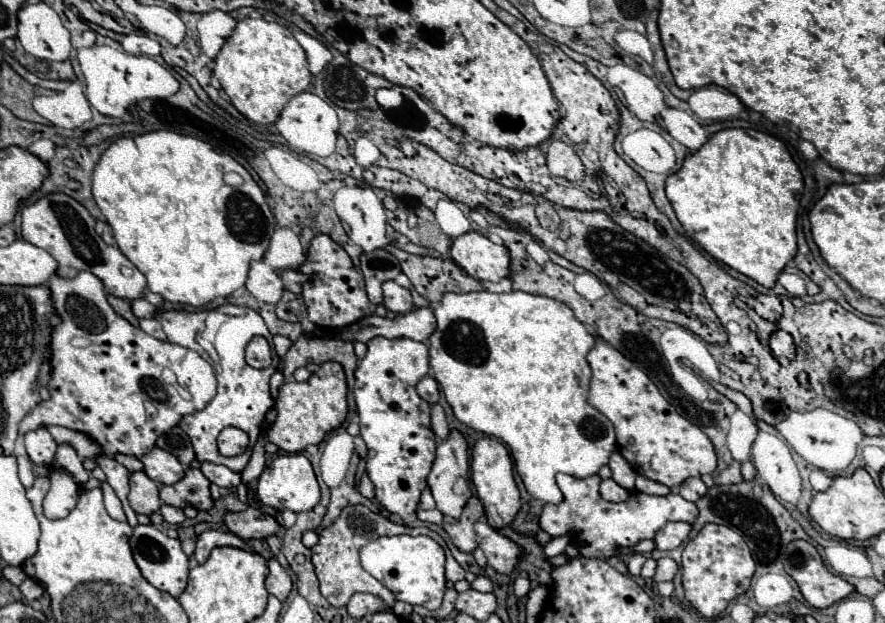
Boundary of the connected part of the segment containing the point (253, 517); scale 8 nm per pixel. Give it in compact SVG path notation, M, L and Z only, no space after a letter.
M253 507L239 513L225 513L223 523L231 533L235 533L241 539L265 539L269 535L275 535L279 529L273 517L263 515L259 509Z

